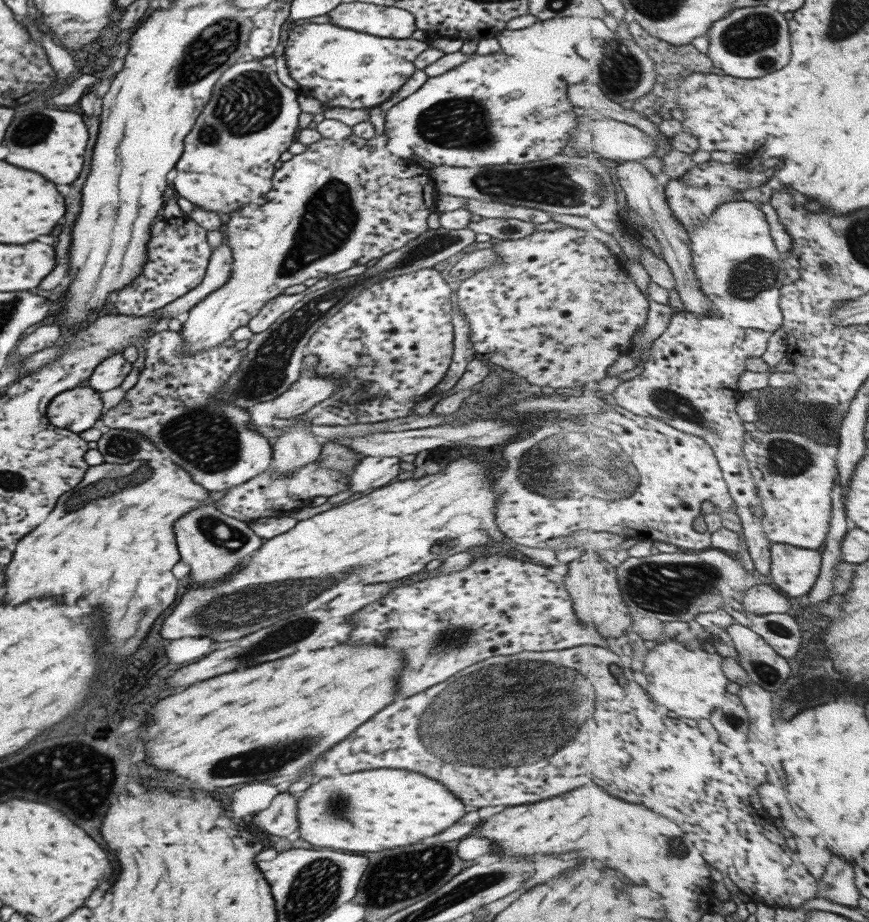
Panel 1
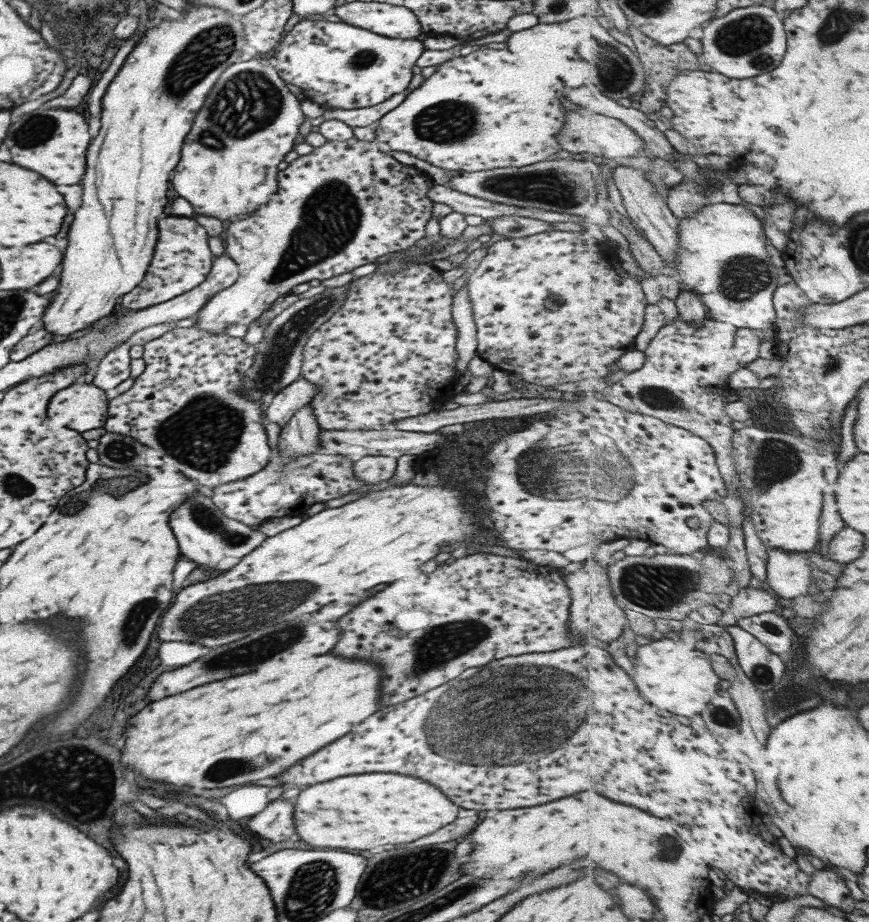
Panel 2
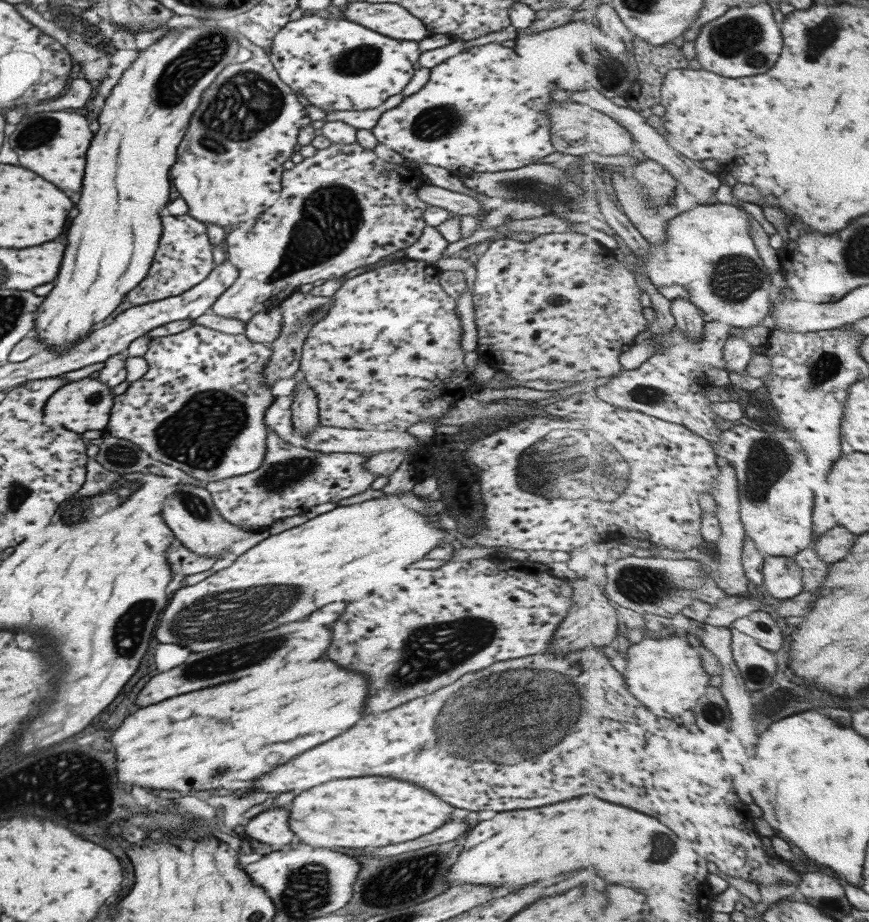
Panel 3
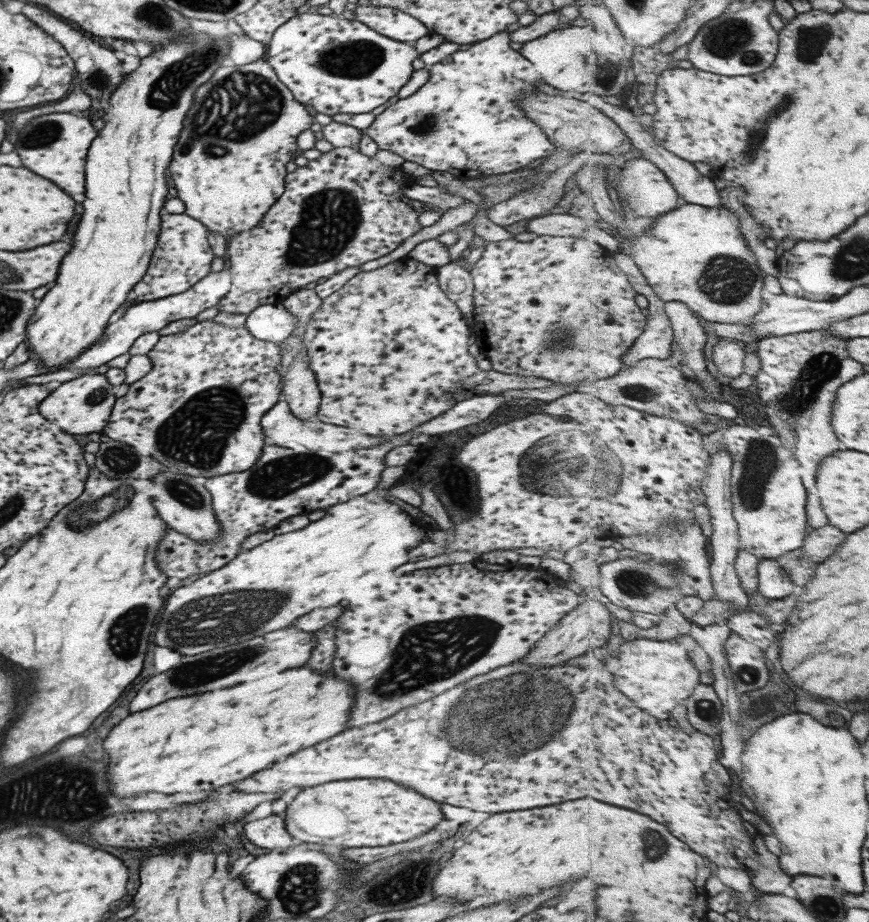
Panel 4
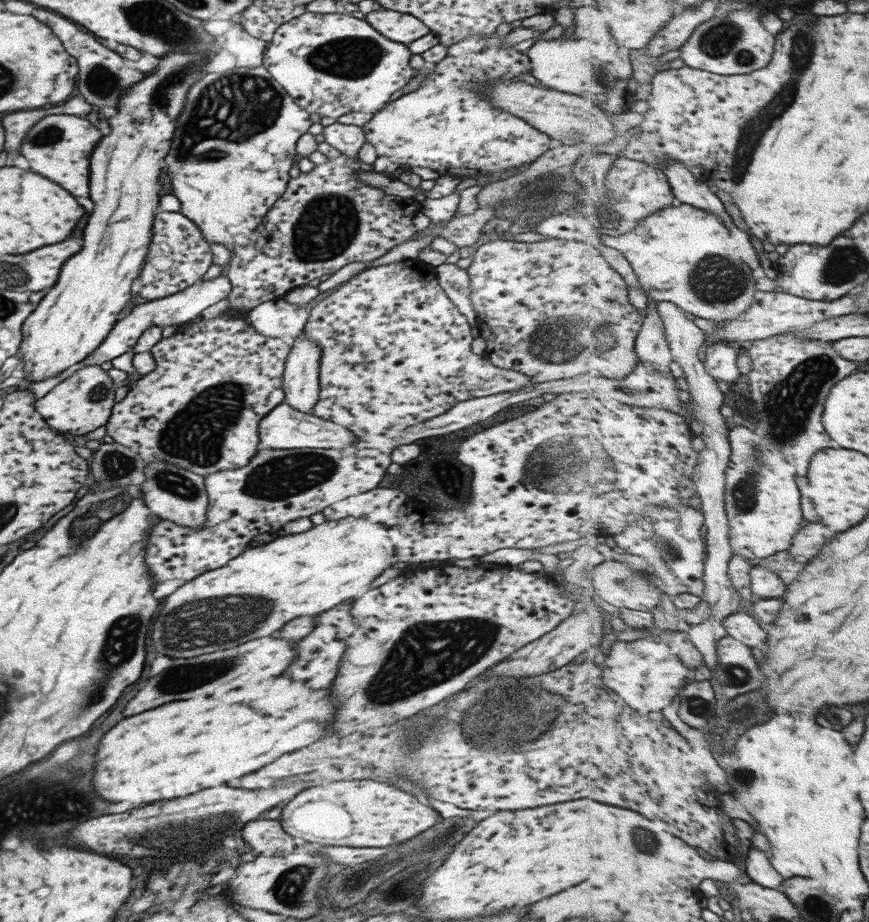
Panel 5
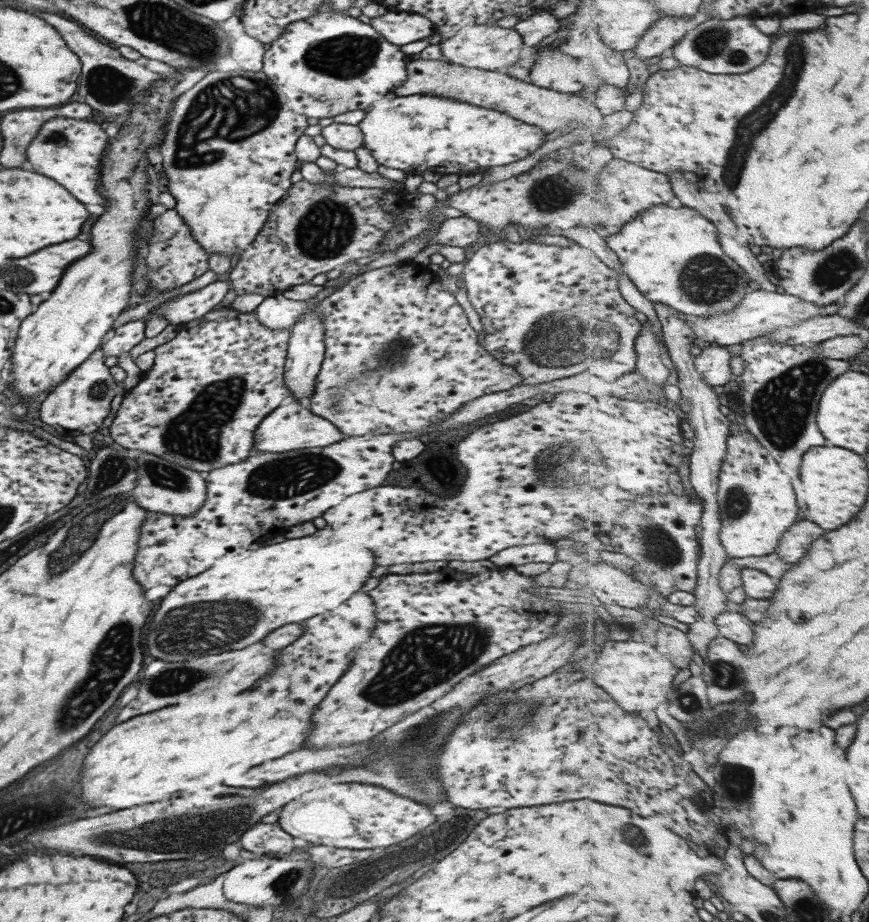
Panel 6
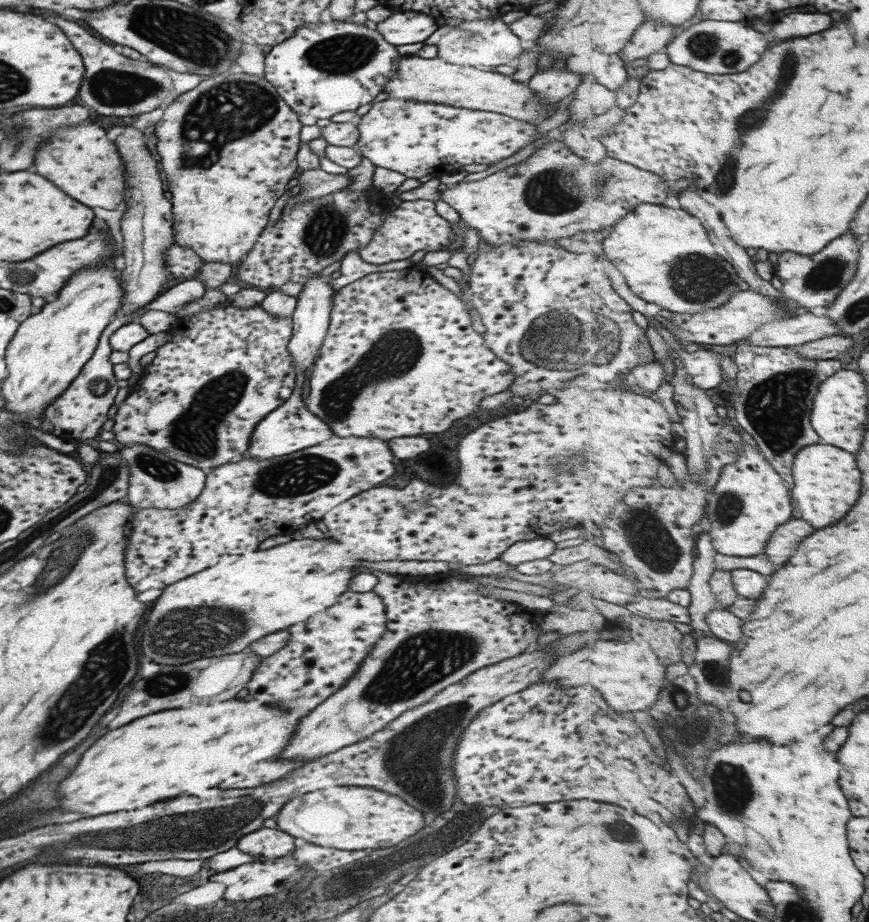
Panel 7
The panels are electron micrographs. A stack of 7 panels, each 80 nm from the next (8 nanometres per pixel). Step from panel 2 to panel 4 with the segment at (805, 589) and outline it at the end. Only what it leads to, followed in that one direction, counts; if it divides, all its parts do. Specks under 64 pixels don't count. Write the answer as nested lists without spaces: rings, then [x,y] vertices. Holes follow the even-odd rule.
[[[762,559],[758,570],[760,573],[758,594],[763,597],[779,600],[795,592],[797,586],[779,561]]]

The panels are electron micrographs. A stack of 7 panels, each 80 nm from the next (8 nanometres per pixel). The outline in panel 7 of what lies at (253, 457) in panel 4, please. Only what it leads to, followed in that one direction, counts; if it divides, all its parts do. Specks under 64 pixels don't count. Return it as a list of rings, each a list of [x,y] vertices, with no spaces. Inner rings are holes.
[[[224,301],[209,310],[195,312],[191,318],[173,319],[167,329],[171,339],[154,350],[151,362],[141,368],[137,382],[117,407],[110,429],[114,443],[142,444],[199,469],[238,461],[248,449],[255,425],[298,387],[286,349],[292,331],[291,317],[276,318],[259,305],[239,309]]]

